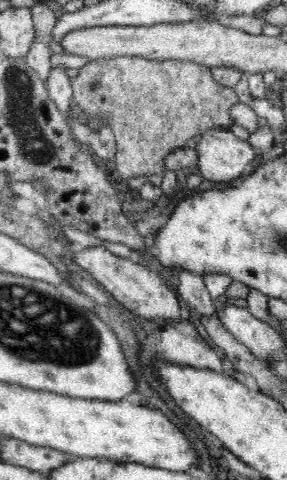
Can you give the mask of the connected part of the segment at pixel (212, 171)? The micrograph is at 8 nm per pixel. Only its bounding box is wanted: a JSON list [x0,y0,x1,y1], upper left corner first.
[196,129,256,182]

